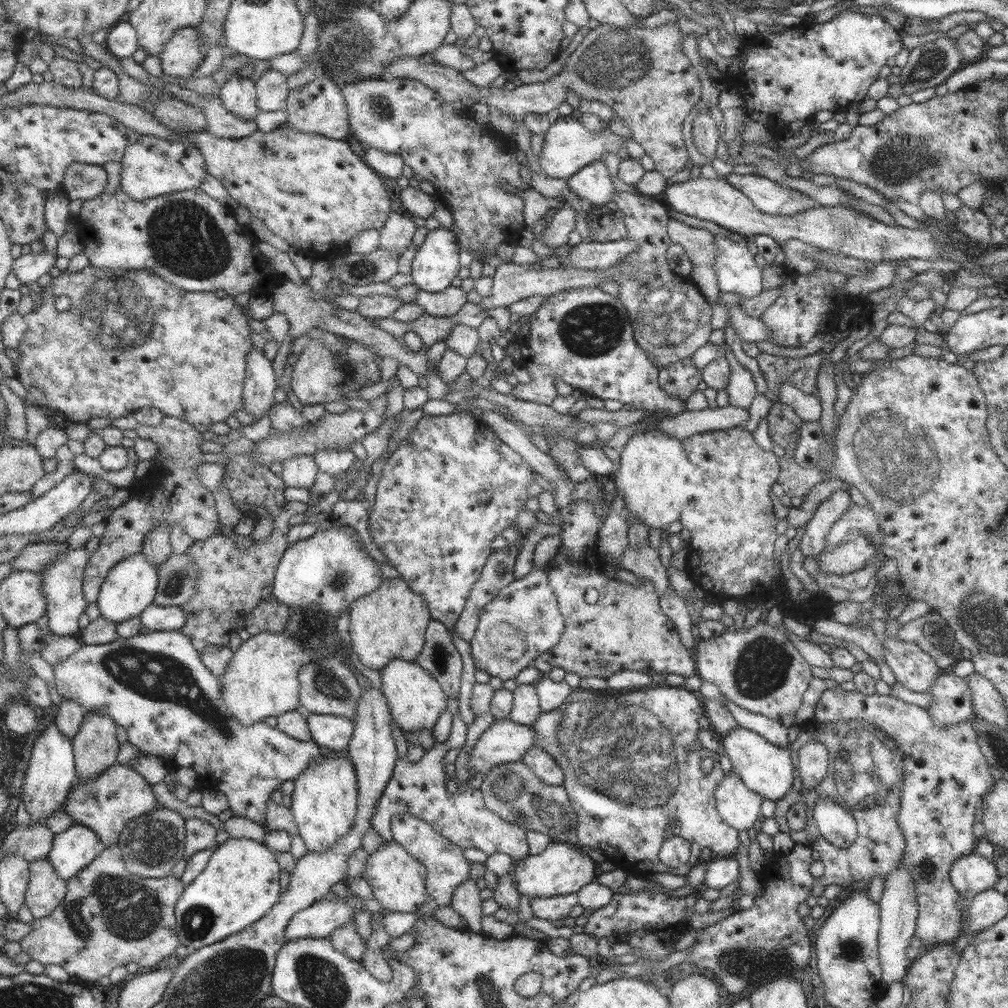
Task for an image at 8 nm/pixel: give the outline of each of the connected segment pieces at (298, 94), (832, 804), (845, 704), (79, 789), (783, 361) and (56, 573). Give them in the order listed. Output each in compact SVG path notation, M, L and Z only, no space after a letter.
M318 72L315 78L288 93L284 102L284 109L287 112L285 124L291 130L299 130L305 134L315 134L331 140L342 140L349 134L348 121L345 118L345 100L329 76Z
M821 795L813 803L811 812L820 835L837 848L848 848L855 840L854 818L835 801Z
M839 684L825 689L817 700L812 721L819 725L833 724L839 721L866 721L875 724L877 728L891 738L894 744L903 752L904 780L900 787L900 810L896 821L904 836L905 848L900 863L907 868L914 880L919 914L916 916L915 937L922 942L922 948L929 948L941 943L953 943L961 934L960 908L957 904L959 893L952 887L951 877L948 875L952 864L967 855L973 848L973 834L971 824L975 822L975 806L988 793L994 781L989 775L991 765L985 760L979 744L976 743L977 734L973 732L971 720L959 722L947 727L933 725L927 710L920 706L907 704L902 700L888 695L864 695L859 692L847 691Z
M115 763L99 776L86 781L80 780L67 795L61 809L70 816L74 824L92 828L107 846L114 846L117 845L119 835L128 820L157 807L161 806L155 801L148 781L133 768Z
M760 353L755 357L765 383L774 388L780 384L789 384L805 394L813 394L816 374L822 361L821 354L813 353L798 359L778 357Z
M85 547L69 548L58 556L49 566L46 566L41 572L41 579L43 579L43 593L47 597L47 616L48 630L55 633L57 636L79 636L81 629L79 629L79 618L81 614L85 614L87 610L88 601L84 596L84 578L86 568L91 559L89 550Z

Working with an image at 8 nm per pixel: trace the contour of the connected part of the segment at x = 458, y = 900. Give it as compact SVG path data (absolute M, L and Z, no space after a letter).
M472 879L460 882L453 889L450 907L465 920L465 928L471 932L481 931L481 901L479 890Z

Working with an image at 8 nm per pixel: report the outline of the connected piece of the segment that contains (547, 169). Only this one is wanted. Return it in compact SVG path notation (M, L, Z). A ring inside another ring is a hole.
M559 118L545 132L541 152L536 159L544 176L566 181L587 164L603 159L606 153L617 155L621 148L625 148L621 145L621 138L606 127L599 132L588 132L577 119Z

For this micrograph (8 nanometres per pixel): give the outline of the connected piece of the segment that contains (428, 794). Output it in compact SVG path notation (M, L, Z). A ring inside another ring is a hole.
M455 713L452 716L452 726L447 739L437 743L429 750L424 751L416 763L407 759L397 759L392 771L392 778L384 788L384 794L378 800L378 810L372 816L371 827L382 836L385 842L392 840L391 820L396 814L410 814L419 820L432 825L442 837L460 845L462 849L476 848L487 856L493 853L503 853L511 859L525 859L528 855L525 842L525 830L517 824L509 823L500 818L496 813L485 808L483 796L479 789L467 789L461 794L456 792L448 795L445 791L445 775L442 758L448 750L459 750L465 742L465 733L468 726L463 724L461 716Z

